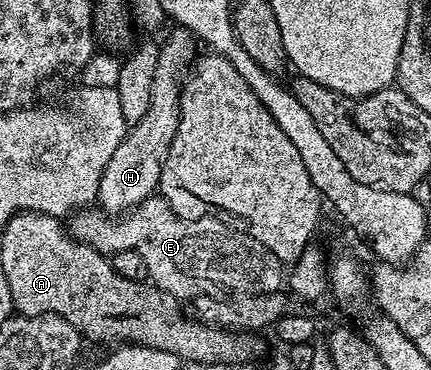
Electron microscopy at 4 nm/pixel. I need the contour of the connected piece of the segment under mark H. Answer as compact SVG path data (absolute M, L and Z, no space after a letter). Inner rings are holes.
M172 28L165 42L159 43L158 64L154 68L154 84L150 87L150 109L142 120L138 120L124 135L122 144L114 148L110 164L102 172L98 188L98 206L109 216L123 216L147 198L157 193L162 164L170 150L174 132L180 119L180 91L182 73L180 69L191 67L198 57L198 39L190 31Z

